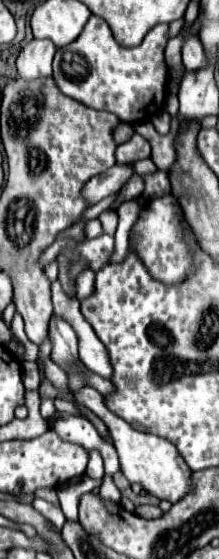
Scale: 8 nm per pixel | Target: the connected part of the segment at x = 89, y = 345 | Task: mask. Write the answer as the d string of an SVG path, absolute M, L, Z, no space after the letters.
M57 281L51 285L51 295L55 311L65 311L65 315L69 315L69 323L77 325L79 351L81 351L81 361L85 363L85 367L89 367L89 371L101 375L103 379L111 381L113 365L109 361L109 353L107 353L105 345L99 341L99 337L95 335L93 327L81 315L79 301L69 303L69 299L65 299L65 295L61 295L61 285Z

